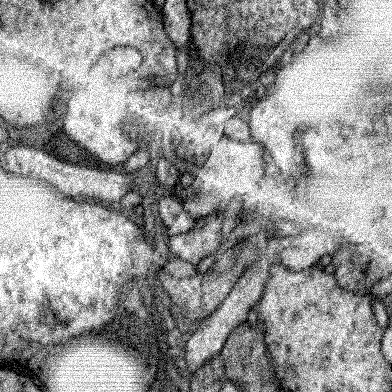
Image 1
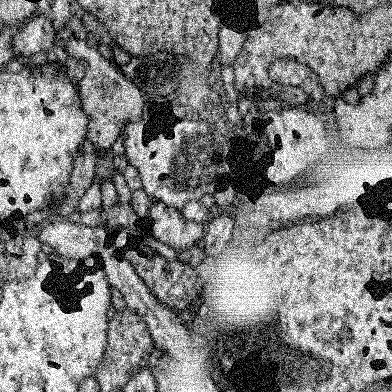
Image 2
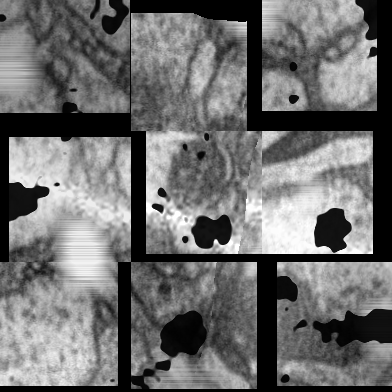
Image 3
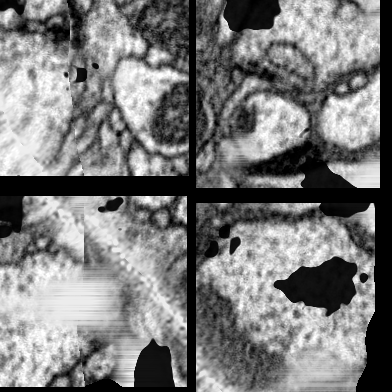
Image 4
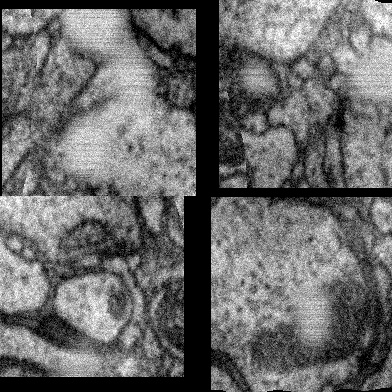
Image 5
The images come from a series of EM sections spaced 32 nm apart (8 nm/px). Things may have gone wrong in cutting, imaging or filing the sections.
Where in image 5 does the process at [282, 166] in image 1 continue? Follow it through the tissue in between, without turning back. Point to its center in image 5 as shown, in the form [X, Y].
[313, 104]

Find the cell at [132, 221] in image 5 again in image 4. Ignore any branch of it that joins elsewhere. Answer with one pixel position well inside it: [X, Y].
[332, 33]

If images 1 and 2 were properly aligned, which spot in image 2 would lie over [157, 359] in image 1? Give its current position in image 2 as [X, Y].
[215, 347]

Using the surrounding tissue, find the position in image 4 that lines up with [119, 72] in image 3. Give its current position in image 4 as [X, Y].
[139, 15]

